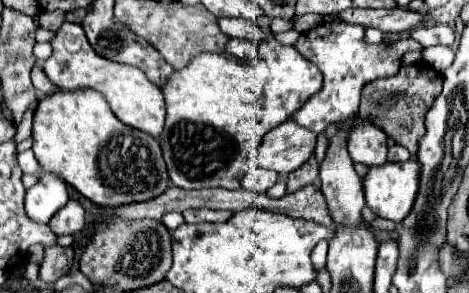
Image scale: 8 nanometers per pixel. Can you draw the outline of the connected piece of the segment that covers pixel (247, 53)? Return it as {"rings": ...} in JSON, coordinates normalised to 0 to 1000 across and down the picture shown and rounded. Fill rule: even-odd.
{"rings":[[[488,133],[484,181],[501,188],[505,201],[544,201],[548,195],[548,154],[527,133]]]}

